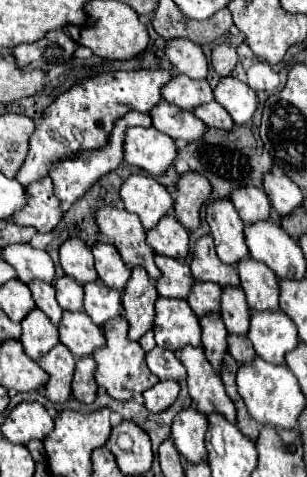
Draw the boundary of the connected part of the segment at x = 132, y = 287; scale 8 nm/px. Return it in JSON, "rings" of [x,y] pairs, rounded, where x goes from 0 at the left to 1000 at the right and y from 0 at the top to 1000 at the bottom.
{"rings":[[[433,560],[427,585],[401,606],[401,648],[420,673],[420,706],[453,715],[505,677],[505,631],[518,614],[466,560]]]}

